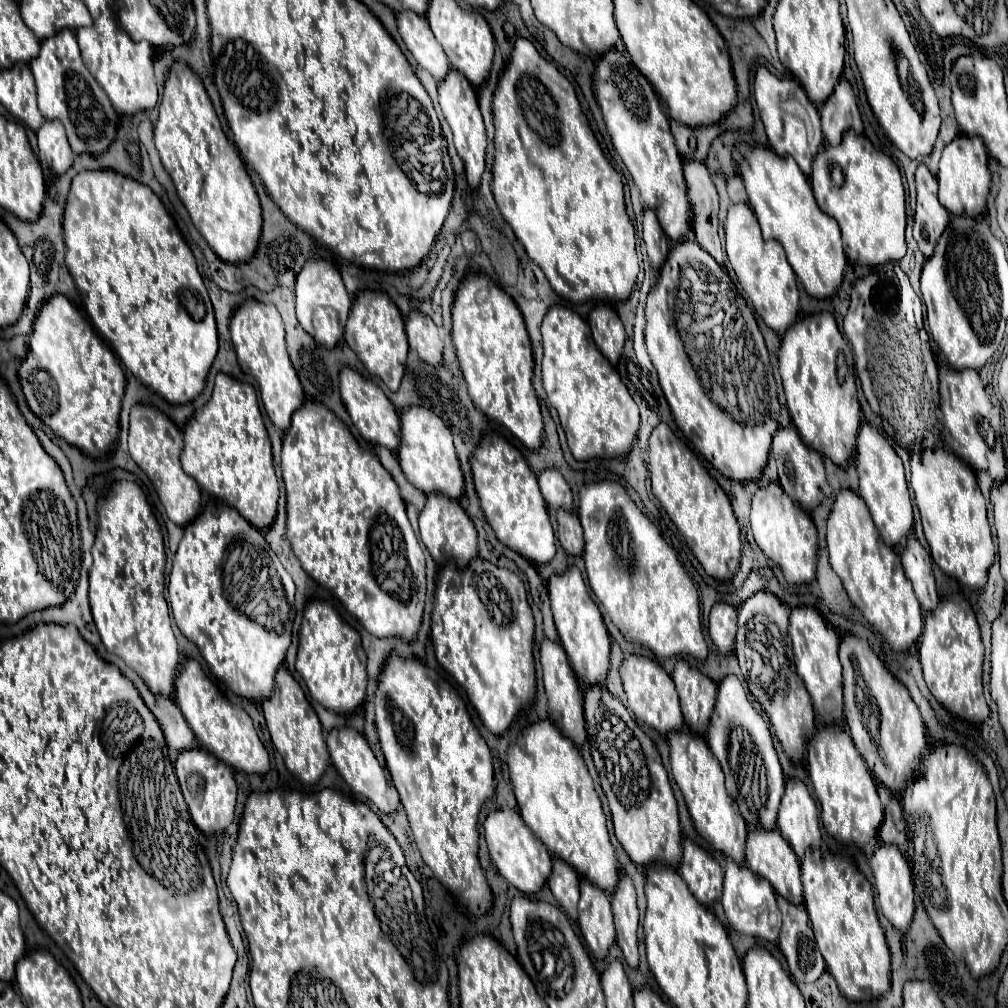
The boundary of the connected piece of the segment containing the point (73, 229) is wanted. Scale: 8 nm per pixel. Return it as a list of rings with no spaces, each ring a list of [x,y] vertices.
[[[101,169],[101,171],[79,171],[73,177],[69,195],[67,195],[67,205],[65,205],[65,219],[63,219],[63,229],[65,229],[65,263],[69,267],[69,273],[73,275],[85,313],[91,319],[93,327],[101,333],[101,337],[109,343],[109,347],[113,347],[115,355],[119,357],[119,361],[149,389],[153,389],[155,393],[159,393],[165,401],[173,403],[173,405],[183,405],[193,401],[205,387],[205,379],[209,373],[209,367],[213,365],[213,359],[217,355],[217,327],[215,327],[215,317],[213,317],[213,307],[207,295],[207,289],[203,285],[201,273],[197,271],[195,265],[195,257],[189,249],[189,245],[185,243],[185,239],[181,237],[179,229],[175,227],[173,219],[169,217],[167,209],[163,207],[163,203],[159,201],[159,197],[145,187],[143,183],[137,183],[135,179],[129,179],[121,173],[109,171],[109,169]]]

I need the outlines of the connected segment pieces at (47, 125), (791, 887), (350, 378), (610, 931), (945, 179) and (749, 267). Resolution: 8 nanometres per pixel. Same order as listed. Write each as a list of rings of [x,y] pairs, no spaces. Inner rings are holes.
[[[45,121],[37,131],[39,157],[57,173],[65,173],[73,163],[73,151],[67,143],[67,135],[61,123]]]
[[[751,829],[747,835],[747,867],[755,873],[767,879],[775,893],[785,897],[789,903],[801,905],[803,903],[803,886],[801,882],[801,871],[799,871],[799,861],[795,853],[791,851],[789,843],[779,835],[777,829],[767,831],[767,829]]]
[[[345,367],[341,371],[341,397],[343,403],[351,415],[353,425],[357,427],[359,435],[373,443],[373,445],[381,445],[389,451],[395,451],[399,447],[401,441],[401,423],[399,423],[399,413],[397,409],[391,405],[391,401],[385,397],[385,393],[379,389],[379,385],[375,385],[369,379],[363,379],[355,369]]]
[[[581,879],[579,929],[595,959],[605,959],[615,943],[615,925],[609,895]]]
[[[957,135],[957,139],[953,139],[943,149],[937,181],[939,181],[939,201],[941,205],[947,207],[951,215],[969,215],[973,219],[983,217],[987,195],[991,189],[991,171],[989,171],[989,155],[981,137]]]
[[[733,203],[729,207],[725,219],[725,235],[727,235],[727,257],[737,275],[739,285],[747,293],[753,303],[755,313],[763,319],[763,323],[775,333],[785,333],[785,329],[797,319],[799,307],[799,289],[797,277],[785,257],[781,243],[765,241],[761,237],[761,227],[747,203]]]

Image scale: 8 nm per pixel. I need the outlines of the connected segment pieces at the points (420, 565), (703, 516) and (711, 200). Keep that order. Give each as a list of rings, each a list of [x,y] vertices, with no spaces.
[[[305,401],[295,413],[289,431],[283,435],[283,451],[281,451],[281,467],[283,467],[283,481],[287,489],[287,539],[291,541],[293,553],[297,555],[301,567],[307,571],[311,579],[315,579],[319,585],[331,589],[337,599],[345,605],[345,609],[359,619],[359,623],[375,637],[399,637],[407,643],[411,643],[417,637],[421,617],[423,617],[423,601],[425,601],[425,557],[421,551],[421,545],[411,529],[411,523],[405,513],[405,503],[399,495],[399,487],[389,475],[389,471],[379,463],[379,459],[371,453],[359,447],[351,431],[343,425],[339,417],[335,417],[325,405],[317,401]]]
[[[663,421],[653,429],[649,439],[649,469],[655,497],[677,525],[679,533],[685,537],[705,573],[717,581],[733,579],[741,559],[741,533],[731,509],[731,501],[701,465],[697,455],[679,437],[675,437],[675,433]]]
[[[683,161],[687,193],[693,205],[693,231],[697,243],[723,267],[723,249],[717,233],[719,197],[707,167],[699,161]]]

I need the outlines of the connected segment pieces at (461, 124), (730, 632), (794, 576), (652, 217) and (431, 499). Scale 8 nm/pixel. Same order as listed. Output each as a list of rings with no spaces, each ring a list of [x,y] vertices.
[[[451,69],[449,75],[439,83],[439,105],[441,105],[443,115],[445,115],[451,131],[453,131],[455,149],[465,163],[467,183],[473,191],[477,191],[483,169],[485,169],[485,149],[487,149],[485,125],[483,125],[483,117],[481,117],[481,111],[479,111],[479,105],[477,105],[477,91],[459,71]]]
[[[715,603],[709,613],[709,635],[721,653],[731,653],[737,633],[737,609],[727,603]]]
[[[769,483],[767,487],[761,487],[753,495],[749,523],[755,543],[771,561],[779,565],[787,583],[801,585],[801,583],[811,583],[815,579],[817,529],[811,517],[783,493],[779,483]]]
[[[645,209],[645,213],[643,213],[643,241],[647,247],[651,267],[659,271],[669,253],[669,245],[667,245],[665,233],[659,227],[657,215],[651,209]]]
[[[439,493],[427,495],[427,503],[419,513],[419,533],[421,533],[421,541],[429,549],[435,563],[439,563],[439,549],[449,553],[455,559],[457,567],[467,567],[467,563],[477,557],[477,531],[471,519],[467,517],[459,501],[447,499],[445,495],[439,495]]]

